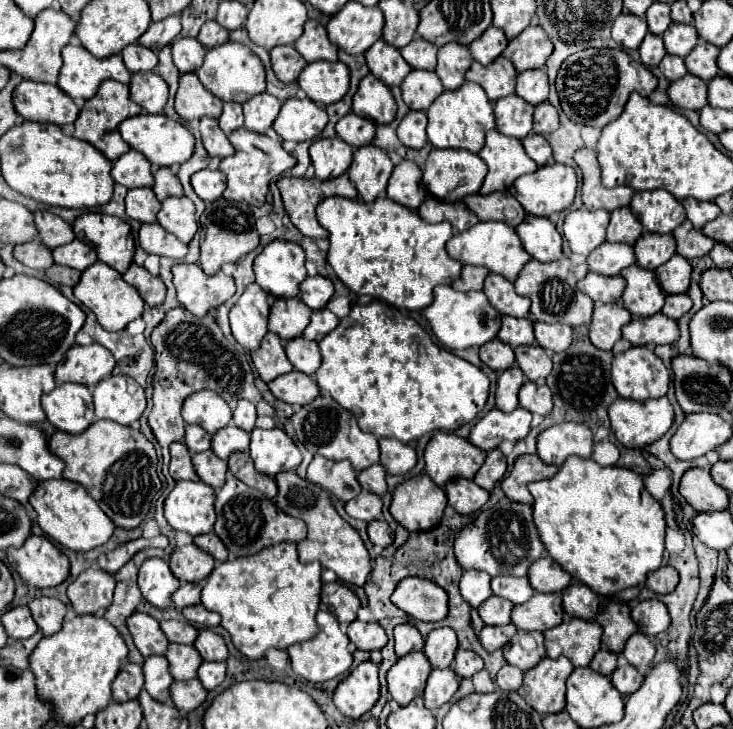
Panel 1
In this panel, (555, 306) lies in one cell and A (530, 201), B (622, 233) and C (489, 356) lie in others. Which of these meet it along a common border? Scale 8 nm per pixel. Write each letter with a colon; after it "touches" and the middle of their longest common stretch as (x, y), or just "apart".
A: apart
B: apart
C: apart

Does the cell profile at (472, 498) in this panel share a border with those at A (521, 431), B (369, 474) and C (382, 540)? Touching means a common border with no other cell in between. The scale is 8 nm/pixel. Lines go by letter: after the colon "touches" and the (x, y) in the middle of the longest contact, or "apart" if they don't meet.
A: apart
B: apart
C: apart

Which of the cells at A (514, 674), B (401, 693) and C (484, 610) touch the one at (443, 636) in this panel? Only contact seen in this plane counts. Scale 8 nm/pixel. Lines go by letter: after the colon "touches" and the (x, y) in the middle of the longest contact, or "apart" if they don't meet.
A: apart
B: touches (428, 659)
C: apart

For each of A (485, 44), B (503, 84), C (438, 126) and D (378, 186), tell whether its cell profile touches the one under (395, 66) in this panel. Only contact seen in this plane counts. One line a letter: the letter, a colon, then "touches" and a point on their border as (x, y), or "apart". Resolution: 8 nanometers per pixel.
A: apart
B: apart
C: apart
D: apart

